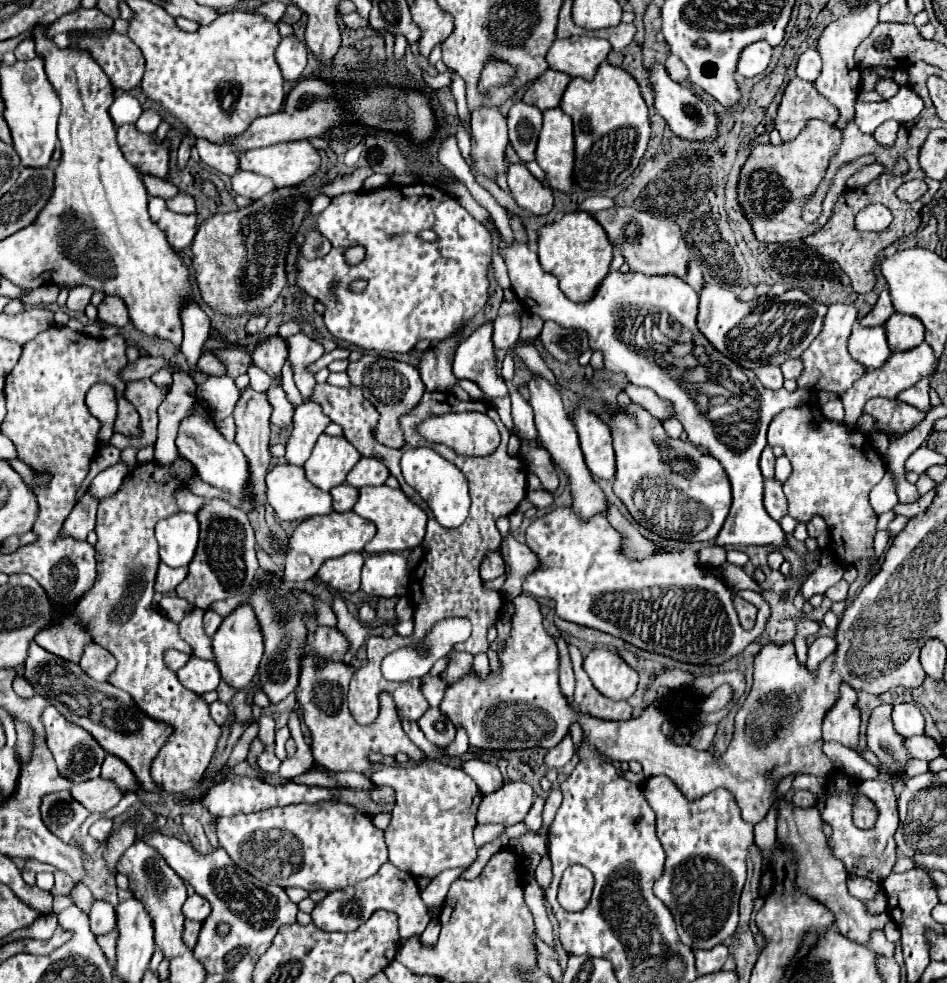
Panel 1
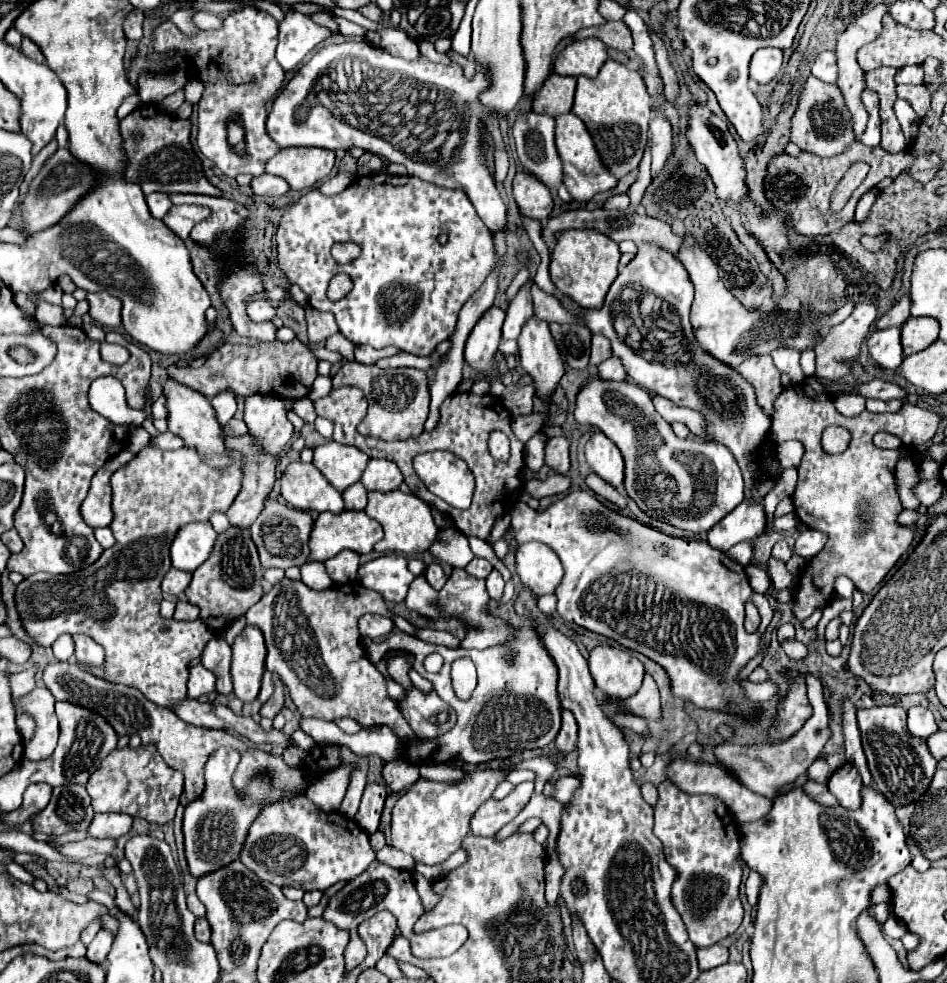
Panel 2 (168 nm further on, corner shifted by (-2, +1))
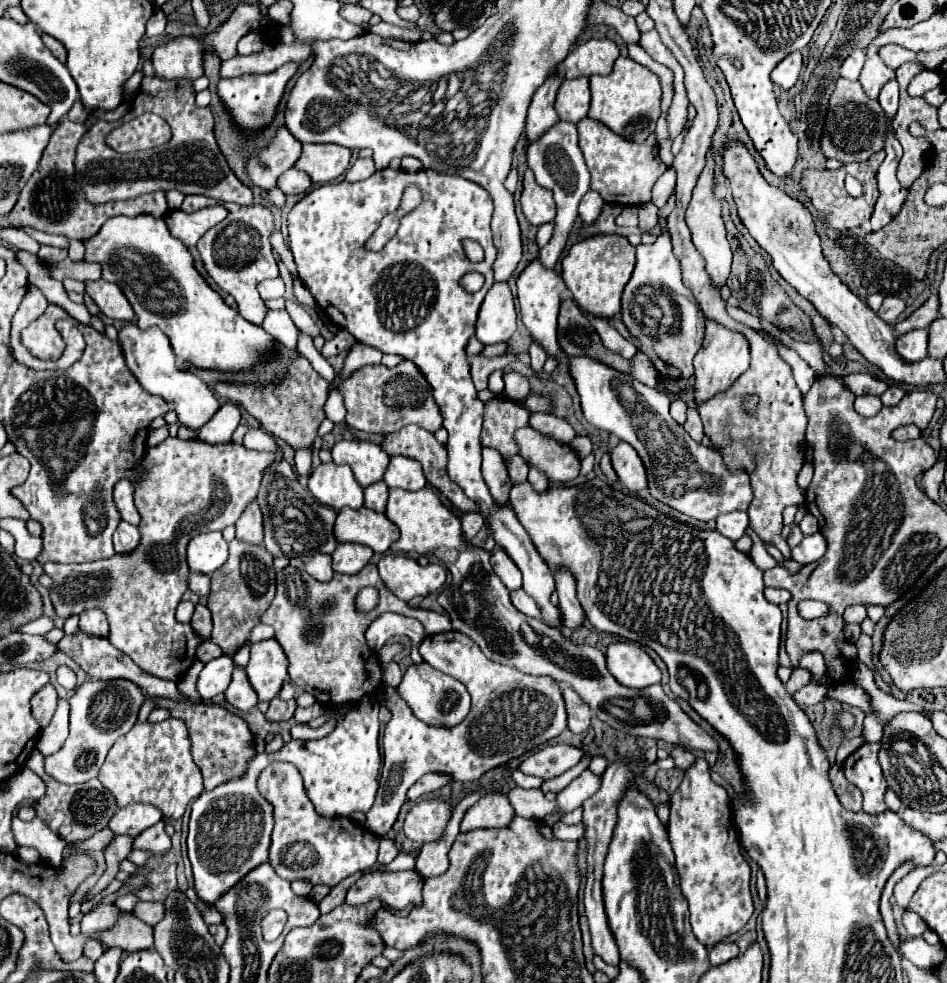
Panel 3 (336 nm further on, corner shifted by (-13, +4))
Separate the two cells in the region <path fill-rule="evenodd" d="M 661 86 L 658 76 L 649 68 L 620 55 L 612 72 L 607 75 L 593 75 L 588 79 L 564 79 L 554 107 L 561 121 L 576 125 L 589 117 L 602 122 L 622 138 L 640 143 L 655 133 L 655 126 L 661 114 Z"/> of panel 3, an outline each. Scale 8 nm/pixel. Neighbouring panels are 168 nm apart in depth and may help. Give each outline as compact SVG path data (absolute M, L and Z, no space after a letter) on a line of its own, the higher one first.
M620 55L611 73L593 75L588 79L591 94L589 118L602 122L622 138L637 143L645 142L650 134L655 133L661 114L662 85L649 68Z
M587 77L564 79L554 104L561 121L578 124L590 110L590 82Z

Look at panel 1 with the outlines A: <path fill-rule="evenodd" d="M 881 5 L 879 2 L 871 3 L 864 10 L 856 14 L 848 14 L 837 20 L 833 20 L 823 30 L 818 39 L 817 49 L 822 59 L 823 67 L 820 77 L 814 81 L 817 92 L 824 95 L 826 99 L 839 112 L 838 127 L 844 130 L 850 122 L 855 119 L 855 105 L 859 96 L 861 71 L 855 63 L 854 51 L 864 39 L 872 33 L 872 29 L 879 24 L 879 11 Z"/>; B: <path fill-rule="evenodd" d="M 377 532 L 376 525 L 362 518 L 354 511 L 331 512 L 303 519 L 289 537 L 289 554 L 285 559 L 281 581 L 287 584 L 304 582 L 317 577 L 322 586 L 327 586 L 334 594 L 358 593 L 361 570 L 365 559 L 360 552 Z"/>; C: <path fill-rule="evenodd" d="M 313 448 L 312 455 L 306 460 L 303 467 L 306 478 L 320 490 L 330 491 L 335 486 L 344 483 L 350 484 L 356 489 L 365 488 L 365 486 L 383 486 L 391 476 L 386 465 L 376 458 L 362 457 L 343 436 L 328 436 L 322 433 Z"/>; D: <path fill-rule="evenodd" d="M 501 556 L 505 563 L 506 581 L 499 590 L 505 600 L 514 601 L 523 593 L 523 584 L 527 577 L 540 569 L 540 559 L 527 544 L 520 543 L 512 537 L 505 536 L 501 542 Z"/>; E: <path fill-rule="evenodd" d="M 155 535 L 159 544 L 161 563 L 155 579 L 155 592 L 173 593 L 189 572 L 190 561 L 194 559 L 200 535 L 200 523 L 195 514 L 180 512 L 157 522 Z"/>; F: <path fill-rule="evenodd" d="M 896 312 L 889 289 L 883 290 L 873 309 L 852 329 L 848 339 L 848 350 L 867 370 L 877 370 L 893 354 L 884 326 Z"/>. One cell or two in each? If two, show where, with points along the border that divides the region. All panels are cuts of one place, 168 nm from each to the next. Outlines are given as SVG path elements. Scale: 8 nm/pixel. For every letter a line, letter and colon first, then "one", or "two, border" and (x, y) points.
A: one
B: two, border (359, 553), (351, 551), (327, 559), (318, 568), (317, 576)
C: two, border (362, 457), (345, 477), (346, 482)
D: one
E: two, border (161, 563), (166, 563), (172, 567), (179, 567), (181, 565), (188, 567)
F: two, border (856, 325), (881, 325), (883, 327)

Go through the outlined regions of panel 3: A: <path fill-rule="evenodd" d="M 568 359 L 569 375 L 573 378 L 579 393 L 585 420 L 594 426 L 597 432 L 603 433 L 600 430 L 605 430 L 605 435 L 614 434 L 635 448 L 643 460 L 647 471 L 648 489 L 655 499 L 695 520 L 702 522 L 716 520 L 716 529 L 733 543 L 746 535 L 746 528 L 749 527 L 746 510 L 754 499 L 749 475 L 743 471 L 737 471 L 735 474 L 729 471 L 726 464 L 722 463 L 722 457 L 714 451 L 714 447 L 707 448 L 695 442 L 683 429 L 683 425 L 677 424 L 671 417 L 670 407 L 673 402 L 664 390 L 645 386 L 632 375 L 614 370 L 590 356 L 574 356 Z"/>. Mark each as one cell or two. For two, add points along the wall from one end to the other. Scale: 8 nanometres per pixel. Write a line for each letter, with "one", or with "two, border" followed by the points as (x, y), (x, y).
A: two, border (745, 511), (733, 510), (722, 513), (715, 519)

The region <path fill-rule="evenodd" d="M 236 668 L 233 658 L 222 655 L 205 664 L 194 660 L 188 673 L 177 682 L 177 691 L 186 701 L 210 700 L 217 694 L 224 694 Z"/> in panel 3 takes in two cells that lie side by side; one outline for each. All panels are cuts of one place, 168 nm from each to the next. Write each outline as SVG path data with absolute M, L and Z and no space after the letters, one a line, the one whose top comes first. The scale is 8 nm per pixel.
M222 655L204 664L196 682L196 692L200 694L202 701L210 703L217 694L224 694L232 680L232 674L236 668L233 658Z
M195 659L188 673L185 673L185 676L177 682L177 691L186 698L186 701L202 701L200 694L196 692L196 682L202 668L204 664Z

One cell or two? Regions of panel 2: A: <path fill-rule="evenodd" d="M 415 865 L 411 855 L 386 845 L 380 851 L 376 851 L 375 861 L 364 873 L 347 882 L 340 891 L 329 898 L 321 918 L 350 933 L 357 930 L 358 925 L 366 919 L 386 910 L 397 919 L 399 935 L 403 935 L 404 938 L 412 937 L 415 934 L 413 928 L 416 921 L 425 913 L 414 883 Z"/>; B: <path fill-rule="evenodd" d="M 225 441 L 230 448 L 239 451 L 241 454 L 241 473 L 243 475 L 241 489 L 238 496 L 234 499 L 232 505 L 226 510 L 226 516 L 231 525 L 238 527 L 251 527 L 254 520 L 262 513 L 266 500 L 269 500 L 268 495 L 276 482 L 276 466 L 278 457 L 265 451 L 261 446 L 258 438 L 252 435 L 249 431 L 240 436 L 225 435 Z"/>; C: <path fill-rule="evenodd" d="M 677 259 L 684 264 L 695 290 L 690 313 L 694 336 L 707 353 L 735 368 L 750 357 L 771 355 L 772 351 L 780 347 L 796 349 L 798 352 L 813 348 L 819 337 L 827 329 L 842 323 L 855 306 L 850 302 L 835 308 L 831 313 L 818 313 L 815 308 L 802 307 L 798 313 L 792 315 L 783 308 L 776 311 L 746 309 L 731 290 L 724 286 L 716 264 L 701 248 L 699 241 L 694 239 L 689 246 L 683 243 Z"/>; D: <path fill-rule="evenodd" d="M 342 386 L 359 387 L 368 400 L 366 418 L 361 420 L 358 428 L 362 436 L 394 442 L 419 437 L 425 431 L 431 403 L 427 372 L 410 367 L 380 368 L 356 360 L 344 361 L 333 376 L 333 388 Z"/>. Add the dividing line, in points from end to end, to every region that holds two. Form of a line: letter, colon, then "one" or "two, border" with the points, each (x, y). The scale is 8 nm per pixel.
A: two, border (375, 860), (385, 862), (395, 868), (405, 868), (413, 872)
B: one
C: one
D: one

